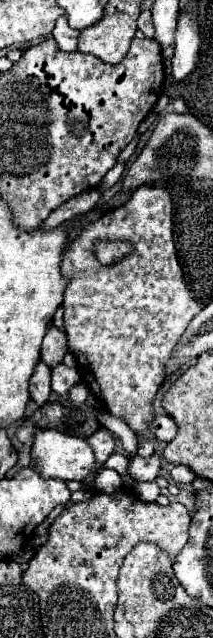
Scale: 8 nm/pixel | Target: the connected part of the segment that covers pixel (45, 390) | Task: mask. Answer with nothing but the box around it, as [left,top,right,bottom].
[30,362,52,406]

